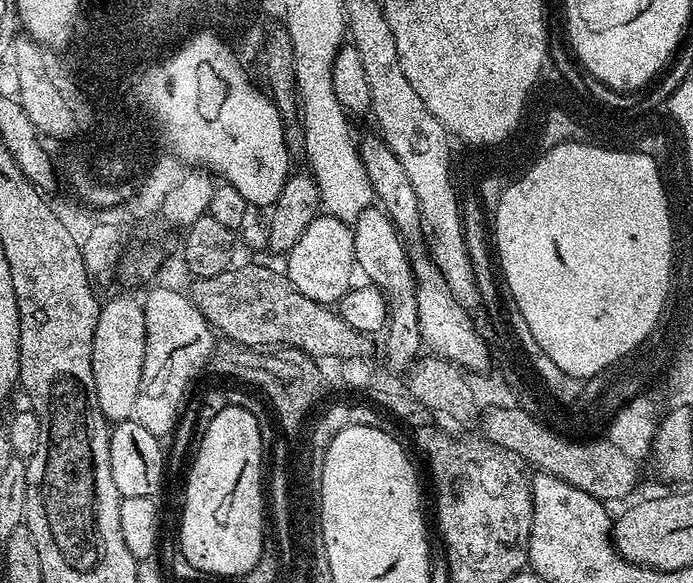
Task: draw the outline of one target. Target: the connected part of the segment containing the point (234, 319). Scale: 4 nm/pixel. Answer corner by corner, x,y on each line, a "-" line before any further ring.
264,264
237,266
229,266
221,274
199,277
188,290
192,304
225,339
257,350
296,348
315,360
328,357
343,362
371,357
373,339
354,330
331,307
302,295
287,273

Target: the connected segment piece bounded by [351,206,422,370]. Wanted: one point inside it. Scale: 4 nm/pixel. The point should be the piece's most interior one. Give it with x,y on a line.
379,249

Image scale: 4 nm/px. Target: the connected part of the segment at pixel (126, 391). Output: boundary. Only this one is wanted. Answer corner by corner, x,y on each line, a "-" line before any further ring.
118,296
101,305
91,347
91,369
99,409
109,423
117,424
135,415
138,387
145,360
145,314
143,303
130,296

